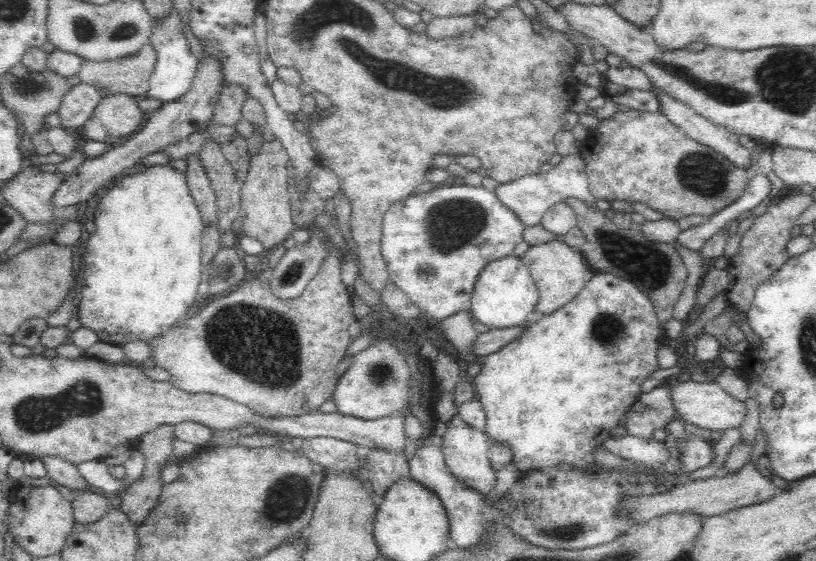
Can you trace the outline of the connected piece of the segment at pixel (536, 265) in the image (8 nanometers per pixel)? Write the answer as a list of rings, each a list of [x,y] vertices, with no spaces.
[[[554,238],[552,242],[530,246],[530,250],[524,254],[522,262],[530,270],[530,276],[534,278],[534,282],[540,290],[536,316],[550,316],[558,308],[564,308],[568,302],[572,302],[580,294],[580,290],[592,278],[592,268],[590,268],[590,262],[586,260],[586,256],[582,252],[574,250],[572,246],[568,246],[562,238],[558,238],[558,240]]]

